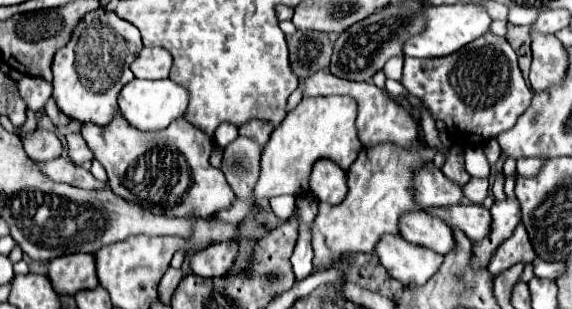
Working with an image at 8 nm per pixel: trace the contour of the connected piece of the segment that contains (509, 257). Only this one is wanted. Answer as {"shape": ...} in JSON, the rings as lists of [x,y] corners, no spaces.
{"shape":[[[519,224],[515,228],[515,234],[503,240],[503,244],[499,244],[499,248],[493,252],[487,268],[493,276],[497,276],[517,262],[533,262],[535,258],[537,256],[535,256],[535,250],[531,248],[527,230],[523,228],[523,224]]]}

